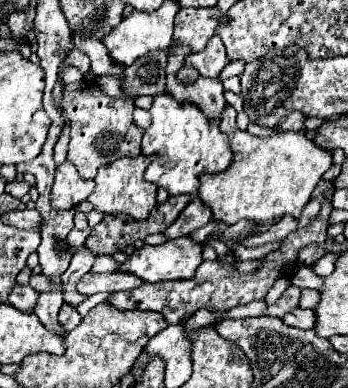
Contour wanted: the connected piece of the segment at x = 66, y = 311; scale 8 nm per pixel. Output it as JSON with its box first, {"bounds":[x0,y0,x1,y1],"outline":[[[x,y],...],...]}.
{"bounds":[58,303,82,333],"outline":[[[64,303],[62,309],[60,309],[60,313],[58,313],[58,323],[62,325],[62,329],[68,333],[68,331],[72,331],[80,321],[82,321],[82,317],[78,315],[78,311],[76,311],[74,307],[70,307],[68,303]]]}

